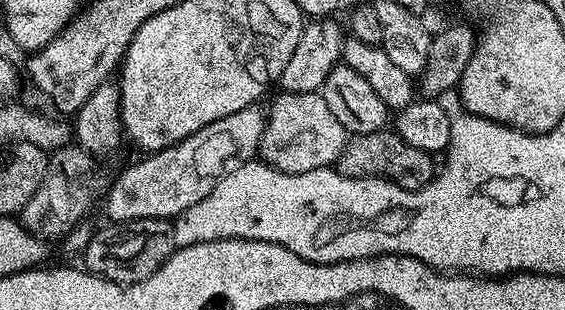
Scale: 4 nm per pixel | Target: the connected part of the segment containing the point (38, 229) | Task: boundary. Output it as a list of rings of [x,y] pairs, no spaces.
[[[77,145],[59,147],[57,151],[49,156],[50,164],[44,173],[44,181],[40,181],[40,189],[36,189],[32,201],[24,205],[20,212],[20,222],[27,231],[34,235],[40,235],[47,241],[57,240],[67,235],[77,223],[87,218],[90,206],[99,202],[104,191],[104,183],[98,180],[98,171],[94,168],[95,156]]]

